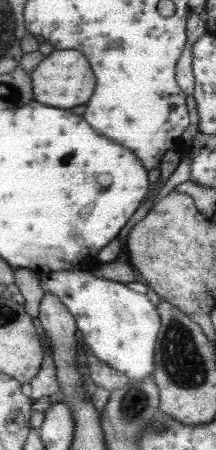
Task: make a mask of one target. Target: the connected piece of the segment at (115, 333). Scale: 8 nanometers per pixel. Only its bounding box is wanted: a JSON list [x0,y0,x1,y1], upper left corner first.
[41,269,162,383]

